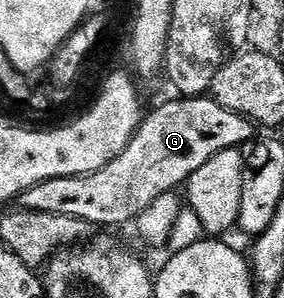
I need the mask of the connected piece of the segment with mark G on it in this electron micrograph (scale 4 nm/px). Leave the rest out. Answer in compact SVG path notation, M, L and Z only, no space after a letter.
M183 96L173 97L173 102L164 102L152 115L145 117L141 121L140 128L130 140L130 144L121 152L114 160L110 160L110 164L106 164L100 170L96 170L93 174L79 174L78 176L62 176L61 178L51 178L45 182L40 182L31 186L25 194L21 194L18 202L23 209L33 210L34 212L50 212L54 216L74 216L78 220L87 222L91 227L96 226L120 226L123 222L131 223L137 219L144 210L150 208L164 193L175 191L180 186L183 187L190 176L194 176L194 172L198 172L198 168L202 168L202 164L206 164L206 160L210 160L214 156L218 156L218 152L226 152L227 150L240 150L246 143L257 137L257 127L246 116L238 116L238 112L230 112L226 108L222 108L222 104L218 104L210 96L201 96L199 98L186 98Z

